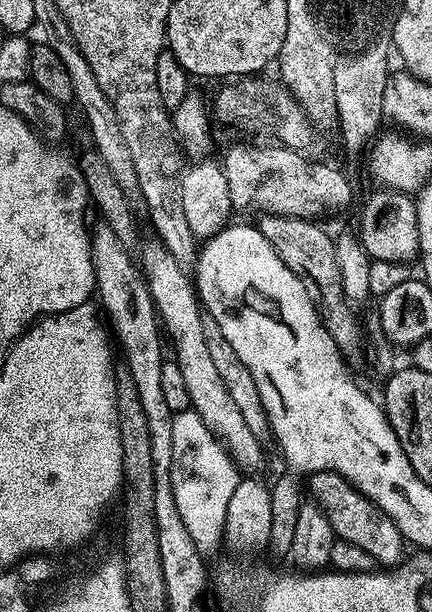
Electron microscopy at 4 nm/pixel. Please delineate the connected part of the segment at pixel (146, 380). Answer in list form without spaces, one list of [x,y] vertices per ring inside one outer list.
[[[105,221],[91,228],[89,245],[91,247],[92,266],[95,269],[96,295],[100,297],[101,308],[106,309],[114,327],[115,338],[120,339],[122,351],[126,357],[125,368],[131,373],[138,397],[146,414],[147,427],[150,430],[151,466],[154,470],[154,493],[173,491],[172,467],[175,461],[173,451],[173,423],[175,416],[164,402],[160,376],[162,375],[162,329],[156,315],[156,305],[145,283],[144,272],[135,256],[128,251],[127,242]]]

